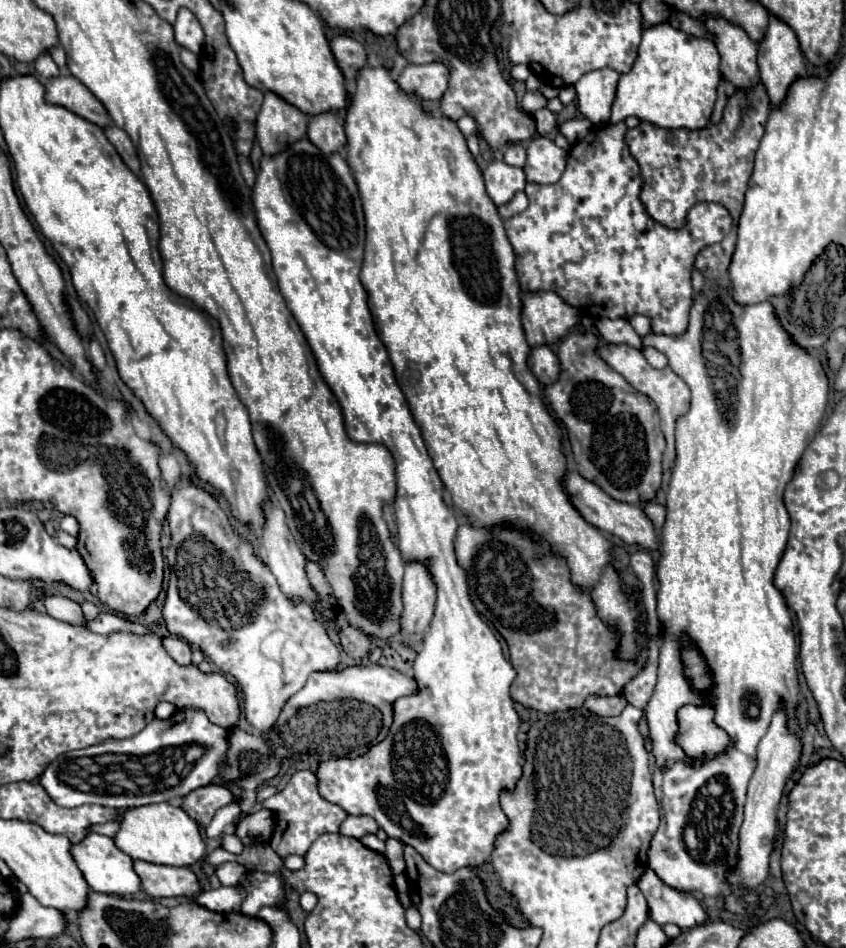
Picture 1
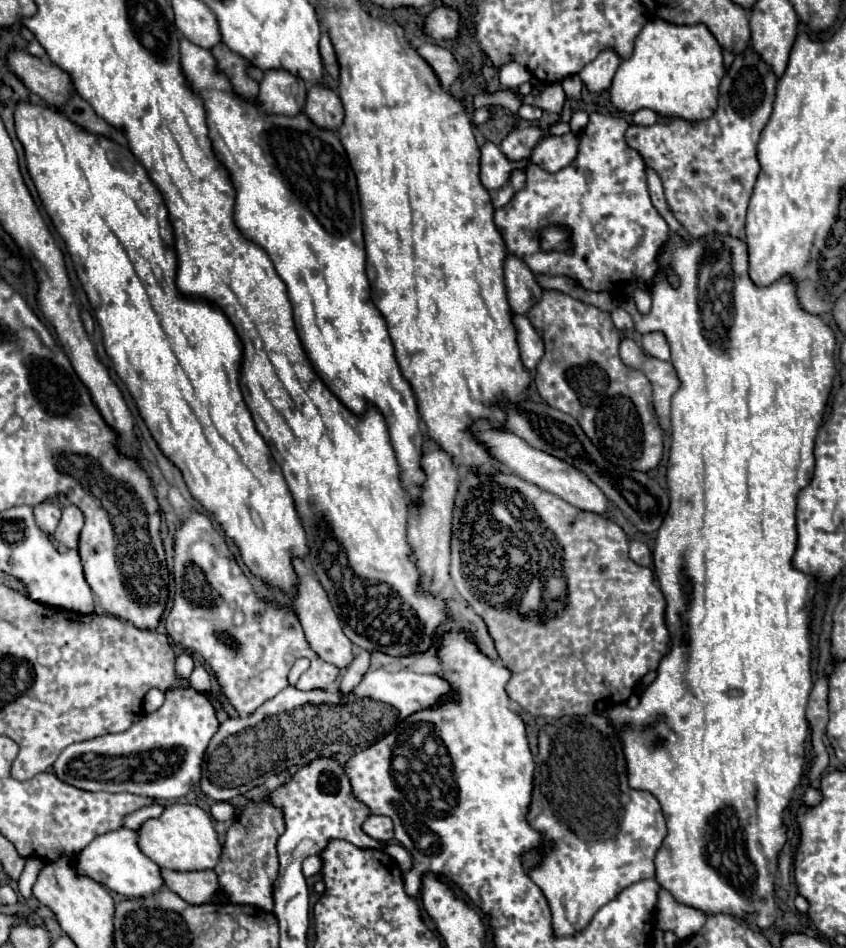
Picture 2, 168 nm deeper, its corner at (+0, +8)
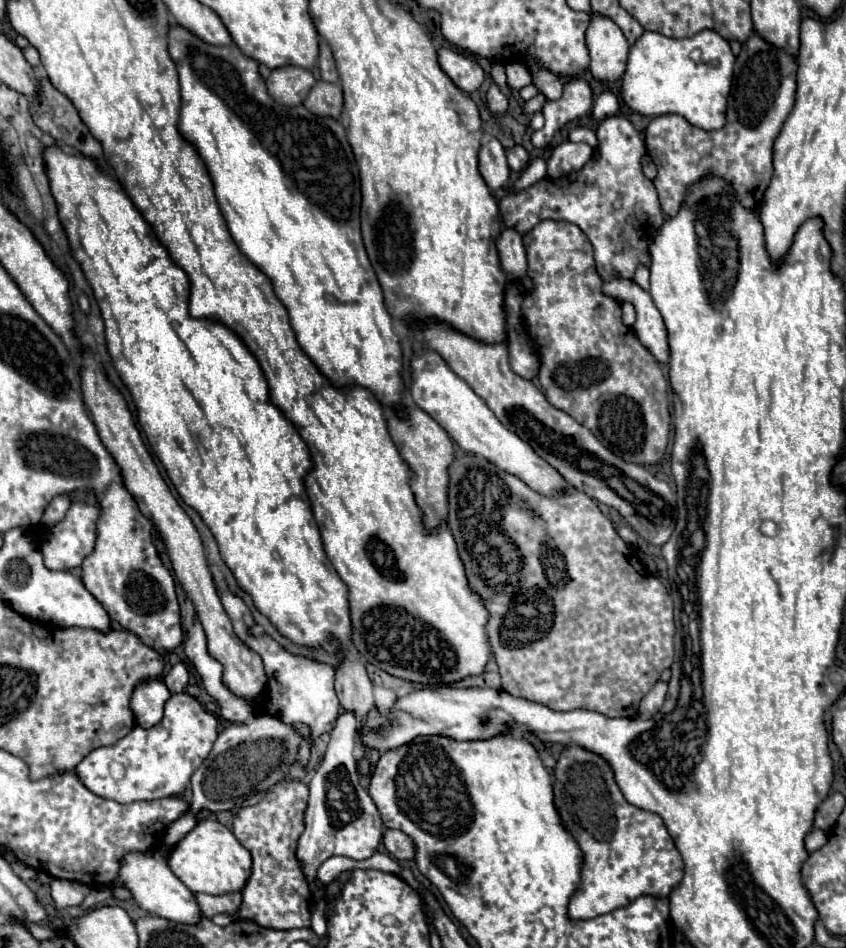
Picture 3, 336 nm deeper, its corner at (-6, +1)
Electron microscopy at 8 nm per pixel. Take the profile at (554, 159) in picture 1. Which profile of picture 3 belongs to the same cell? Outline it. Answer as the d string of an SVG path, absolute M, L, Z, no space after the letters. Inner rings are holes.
M562 142L560 146L554 148L550 160L548 160L548 176L550 178L562 178L562 176L570 176L572 172L580 170L590 158L592 158L594 150L592 146L580 142Z

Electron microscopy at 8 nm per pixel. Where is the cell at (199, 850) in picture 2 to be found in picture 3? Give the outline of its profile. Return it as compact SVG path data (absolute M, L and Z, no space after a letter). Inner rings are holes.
M200 820L196 828L172 850L168 866L192 892L222 896L242 892L252 872L252 856L226 826L214 820Z

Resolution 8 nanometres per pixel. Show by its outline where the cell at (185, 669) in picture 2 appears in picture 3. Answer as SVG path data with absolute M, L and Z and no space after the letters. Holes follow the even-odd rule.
M180 662L164 676L164 684L170 688L172 696L164 706L162 722L150 730L136 726L128 736L116 744L96 748L76 766L80 780L90 792L120 804L156 800L184 792L190 776L204 762L218 736L216 718L184 692L186 682L188 670Z

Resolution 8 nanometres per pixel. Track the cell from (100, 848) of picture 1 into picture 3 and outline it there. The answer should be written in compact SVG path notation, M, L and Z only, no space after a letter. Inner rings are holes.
M130 852L122 858L122 868L114 886L124 886L134 894L134 900L150 914L166 918L176 924L200 924L202 912L196 902L196 894L170 870L168 862L158 852Z

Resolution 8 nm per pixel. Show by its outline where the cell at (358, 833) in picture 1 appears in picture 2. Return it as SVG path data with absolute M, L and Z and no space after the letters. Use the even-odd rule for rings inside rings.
M370 815L370 817L364 821L362 831L364 831L366 835L370 835L372 839L382 841L382 843L390 843L390 841L394 839L392 819L390 819L390 817L384 817L384 815Z

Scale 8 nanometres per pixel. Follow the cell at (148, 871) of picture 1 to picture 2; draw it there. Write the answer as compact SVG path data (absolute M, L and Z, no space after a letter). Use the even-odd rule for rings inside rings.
M160 869L160 875L164 877L164 887L168 887L172 893L182 897L184 901L192 905L208 903L210 897L220 891L216 873L206 871L192 871L192 873L176 873L172 869Z

